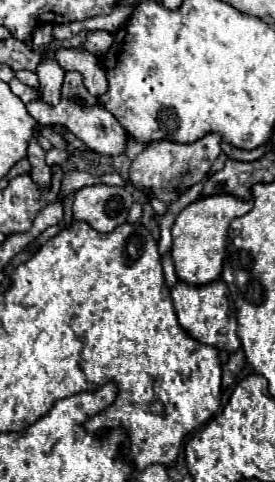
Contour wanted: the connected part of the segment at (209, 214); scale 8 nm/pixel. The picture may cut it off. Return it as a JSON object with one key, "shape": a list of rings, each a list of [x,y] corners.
{"shape":[[[229,194],[207,196],[197,202],[191,202],[177,218],[171,228],[173,232],[173,246],[171,246],[171,260],[175,266],[175,274],[181,282],[189,286],[205,286],[215,282],[221,276],[223,256],[225,256],[225,242],[229,222],[233,218],[245,216],[253,208],[251,202],[243,202]]]}

